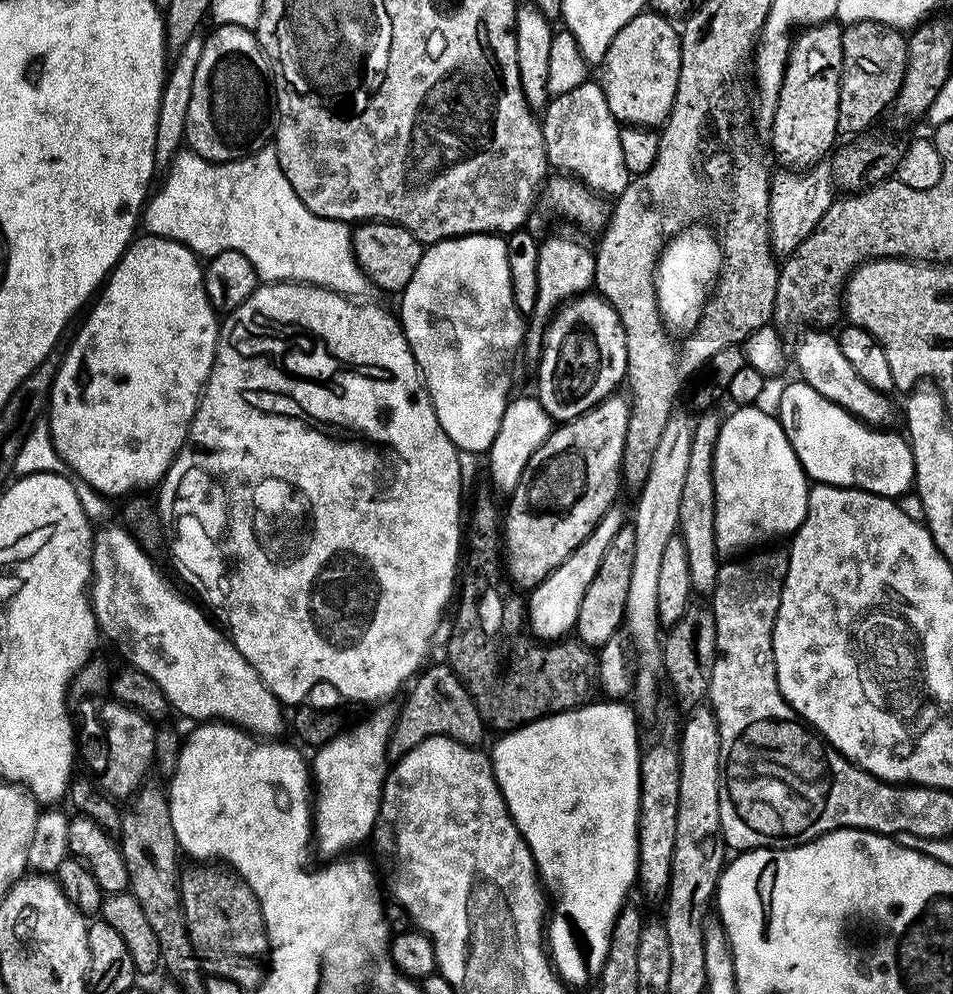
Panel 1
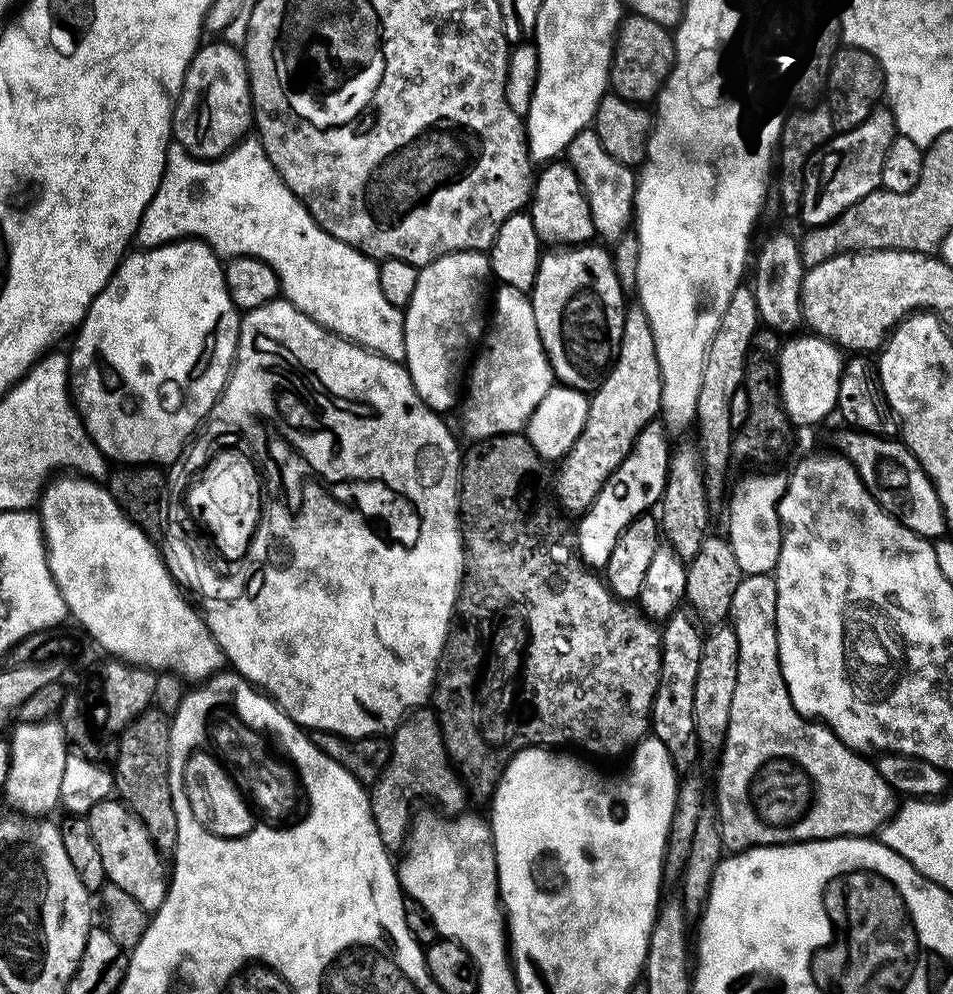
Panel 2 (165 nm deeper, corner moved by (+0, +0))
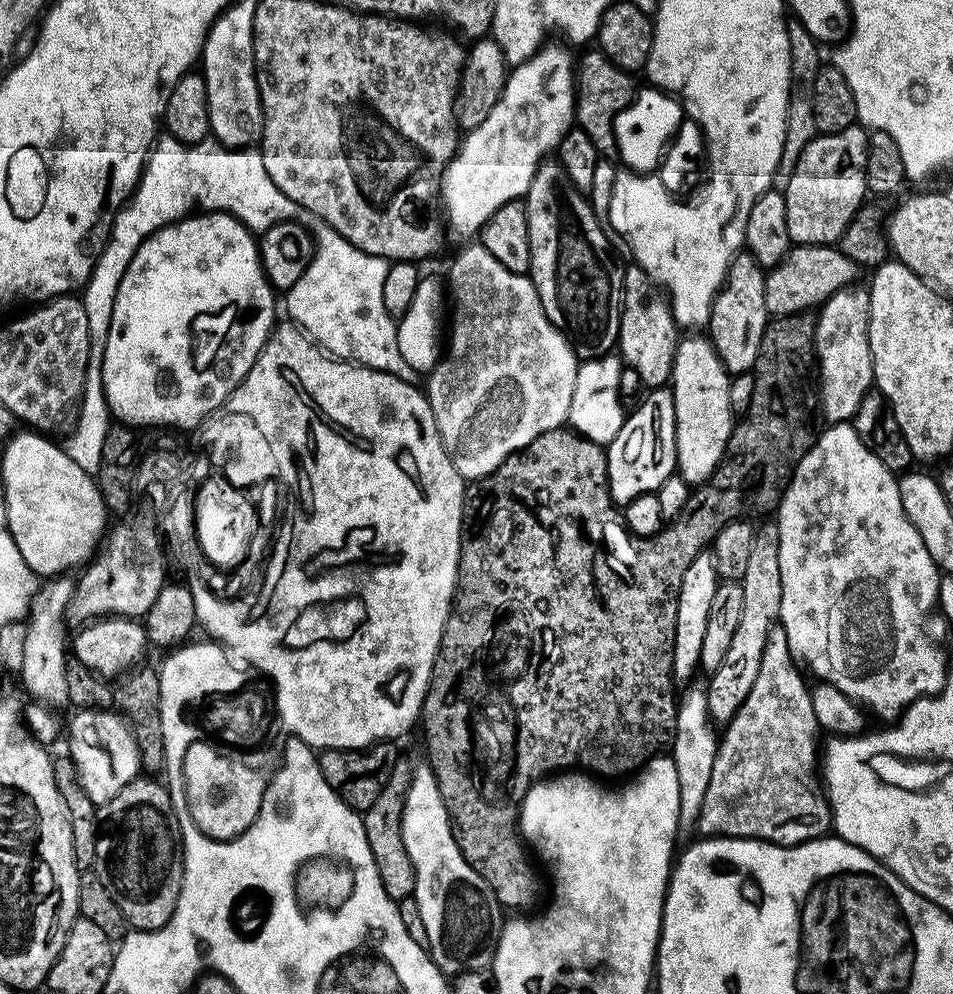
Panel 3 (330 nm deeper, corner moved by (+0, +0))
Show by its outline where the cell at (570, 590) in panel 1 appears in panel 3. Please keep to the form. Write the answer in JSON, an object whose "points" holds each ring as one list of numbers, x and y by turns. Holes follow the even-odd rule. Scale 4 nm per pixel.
{"points":[[656,386,644,396,644,401,637,406,636,409,627,413,622,430,618,430,618,434,612,439,611,444,607,445,607,458,608,458,608,492,612,495,612,502,617,506,623,506,631,502,634,498,645,496,648,492,659,493,660,487,666,483,670,477,676,472,676,419,674,418,674,398,672,397,671,387]]}

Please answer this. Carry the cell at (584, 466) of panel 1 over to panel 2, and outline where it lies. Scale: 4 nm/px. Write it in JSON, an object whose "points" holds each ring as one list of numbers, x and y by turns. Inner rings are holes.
{"points":[[639,306,625,311,622,342,616,362,608,369,608,377,591,393,588,401,586,426,574,442,572,449,562,457,556,472,554,496,559,507,568,512,583,514,602,490,606,478,630,454,638,434,657,419,662,398,662,378,658,354,654,346,654,330]]}

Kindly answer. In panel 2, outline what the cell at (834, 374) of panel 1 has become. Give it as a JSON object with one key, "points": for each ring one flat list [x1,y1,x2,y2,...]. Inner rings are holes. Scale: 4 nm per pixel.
{"points":[[776,232,761,244,757,258,755,255,754,264,755,260,756,270,752,289,761,323,780,334,795,333,799,329,797,327,801,327,803,323,800,296,805,273,797,239,784,232]]}

